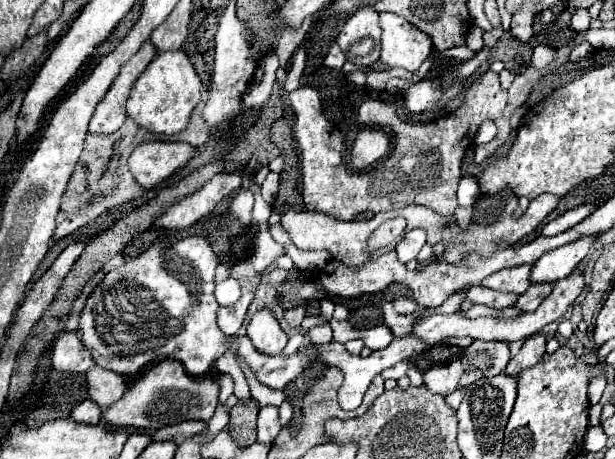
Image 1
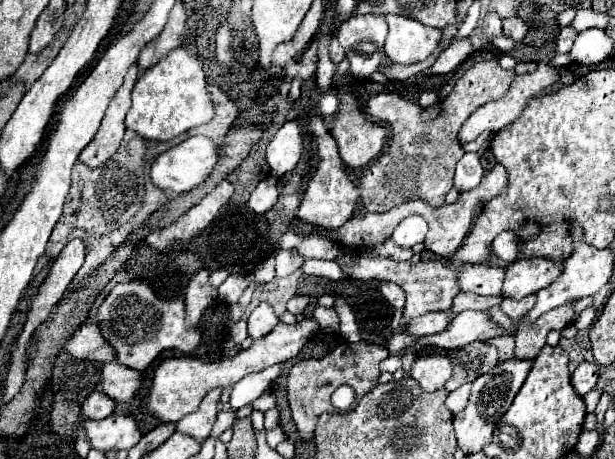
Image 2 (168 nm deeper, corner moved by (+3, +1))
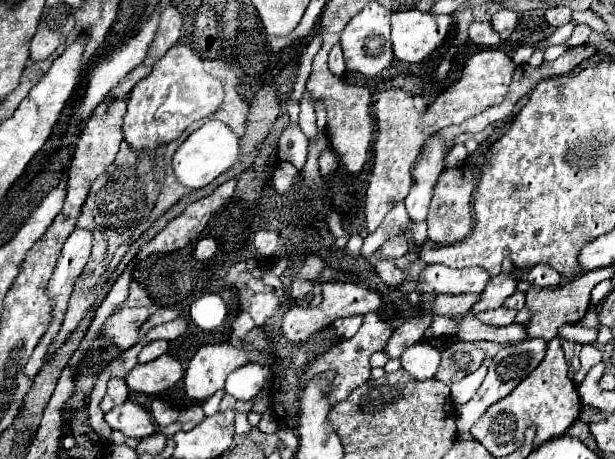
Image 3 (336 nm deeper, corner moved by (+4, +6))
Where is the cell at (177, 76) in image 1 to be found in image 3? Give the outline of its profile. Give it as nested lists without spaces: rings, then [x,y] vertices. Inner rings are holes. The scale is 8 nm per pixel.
[[[187,45],[171,47],[155,61],[151,75],[141,79],[129,93],[123,133],[129,147],[147,153],[175,141],[191,123],[213,115],[223,103],[223,85],[203,69],[201,57]]]

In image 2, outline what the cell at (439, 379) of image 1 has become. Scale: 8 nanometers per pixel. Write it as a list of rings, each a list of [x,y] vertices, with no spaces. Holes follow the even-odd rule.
[[[426,356],[426,358],[418,358],[414,362],[410,374],[416,378],[416,382],[426,392],[434,392],[434,390],[444,388],[444,384],[452,376],[452,362],[446,356]]]

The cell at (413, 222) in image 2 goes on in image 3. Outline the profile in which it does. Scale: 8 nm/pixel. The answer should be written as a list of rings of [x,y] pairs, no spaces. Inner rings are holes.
[[[429,135],[423,155],[417,159],[415,167],[411,169],[413,185],[409,195],[405,197],[407,213],[413,221],[423,221],[427,217],[427,209],[431,203],[431,193],[437,185],[439,173],[445,167],[445,157],[449,155],[449,147],[441,137]]]

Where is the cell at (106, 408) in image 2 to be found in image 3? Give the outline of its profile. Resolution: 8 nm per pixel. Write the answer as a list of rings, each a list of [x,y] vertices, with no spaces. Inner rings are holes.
[[[111,379],[109,387],[107,387],[107,395],[101,401],[101,409],[107,413],[109,409],[123,405],[127,401],[127,395],[129,395],[129,387],[125,385],[125,381],[123,379]]]

